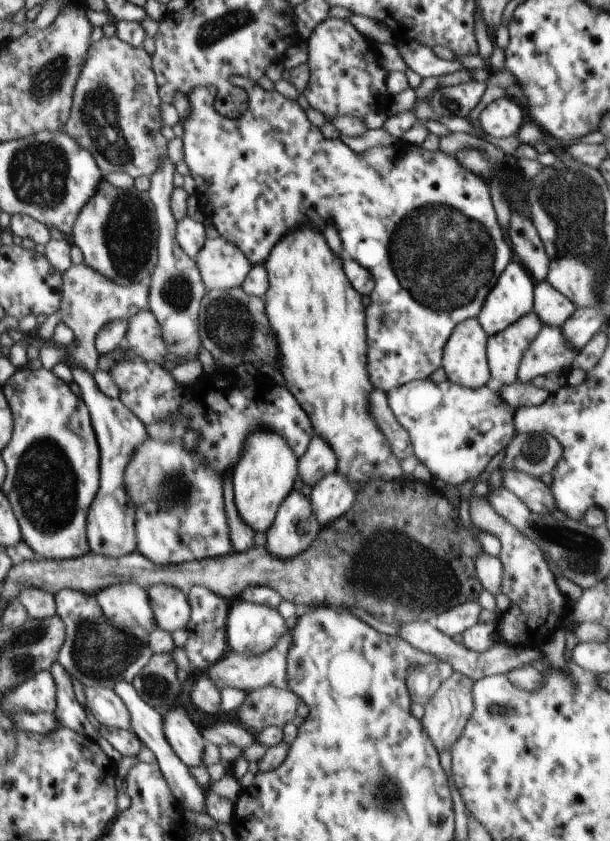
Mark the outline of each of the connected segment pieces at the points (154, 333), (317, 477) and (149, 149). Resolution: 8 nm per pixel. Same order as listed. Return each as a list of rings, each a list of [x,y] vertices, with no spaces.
[[[145,309],[139,314],[136,314],[127,323],[127,332],[124,338],[124,345],[128,350],[130,350],[134,355],[142,358],[145,362],[162,363],[164,360],[164,354],[166,354],[166,346],[162,336],[162,327],[155,315],[151,311]]]
[[[313,434],[305,454],[298,458],[297,472],[304,484],[316,485],[325,475],[337,470],[337,457],[320,436]]]
[[[116,35],[104,37],[89,47],[87,60],[73,91],[71,117],[64,130],[91,152],[104,178],[114,172],[124,172],[134,180],[144,176],[149,178],[159,169],[161,160],[168,156],[168,141],[160,132],[164,126],[160,117],[161,103],[151,56],[142,47],[130,47]]]

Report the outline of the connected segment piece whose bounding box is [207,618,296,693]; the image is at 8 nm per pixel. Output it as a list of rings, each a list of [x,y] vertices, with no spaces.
[[[296,618],[287,620],[288,631],[277,641],[277,644],[267,652],[260,655],[246,657],[245,655],[229,651],[225,658],[216,662],[209,670],[208,677],[213,684],[222,690],[227,687],[235,687],[246,693],[255,689],[274,686],[280,689],[288,689],[287,684],[287,655],[291,646],[291,632]]]

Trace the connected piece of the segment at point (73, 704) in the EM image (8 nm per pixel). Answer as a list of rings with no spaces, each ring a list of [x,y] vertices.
[[[57,661],[52,664],[50,672],[59,684],[59,706],[53,711],[58,728],[65,727],[84,737],[98,738],[100,734],[90,724],[88,712],[75,698],[69,673]]]

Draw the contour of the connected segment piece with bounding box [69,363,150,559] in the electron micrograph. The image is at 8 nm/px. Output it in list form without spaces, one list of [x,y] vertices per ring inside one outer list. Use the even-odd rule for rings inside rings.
[[[76,363],[69,366],[71,378],[80,389],[80,397],[90,408],[95,435],[100,448],[100,490],[87,515],[87,542],[91,553],[120,559],[137,551],[135,538],[135,507],[124,489],[124,470],[134,450],[148,437],[145,425],[119,400],[105,396],[96,385],[93,374]]]

